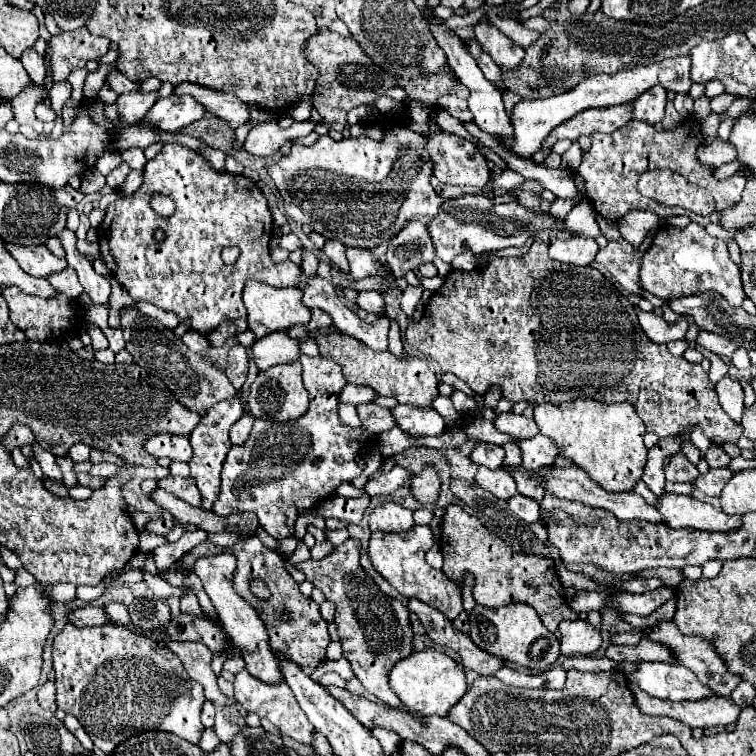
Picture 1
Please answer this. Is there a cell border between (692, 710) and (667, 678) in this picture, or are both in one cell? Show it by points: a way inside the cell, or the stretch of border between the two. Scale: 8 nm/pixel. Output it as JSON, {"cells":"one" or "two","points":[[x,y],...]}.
{"cells":"two","points":[[629,684],[639,685],[643,692],[656,699],[673,702],[697,701],[715,696]]}

